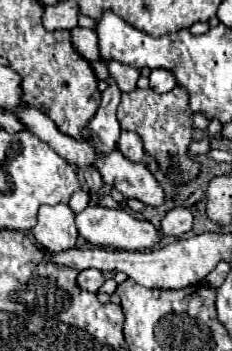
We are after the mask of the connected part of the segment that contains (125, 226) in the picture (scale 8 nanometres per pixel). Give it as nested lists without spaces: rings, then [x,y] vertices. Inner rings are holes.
[[[89,205],[85,211],[77,213],[75,223],[77,223],[79,235],[87,243],[107,247],[107,249],[143,251],[143,249],[151,249],[161,239],[161,233],[155,229],[155,225],[151,221],[141,221],[141,219],[133,217],[131,213],[127,213],[125,209],[105,209],[101,205]]]

